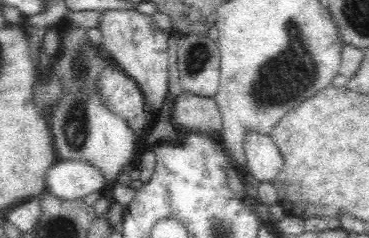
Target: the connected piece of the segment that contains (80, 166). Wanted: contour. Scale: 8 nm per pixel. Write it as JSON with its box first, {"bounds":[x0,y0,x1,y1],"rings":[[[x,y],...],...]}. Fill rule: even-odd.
{"bounds":[46,159,107,200],"rings":[[[58,159],[46,175],[46,189],[63,200],[84,199],[107,184],[101,170],[83,160]]]}

